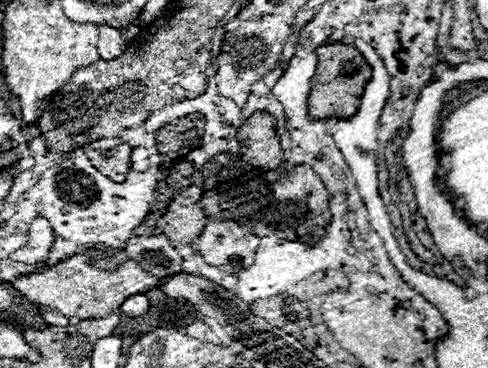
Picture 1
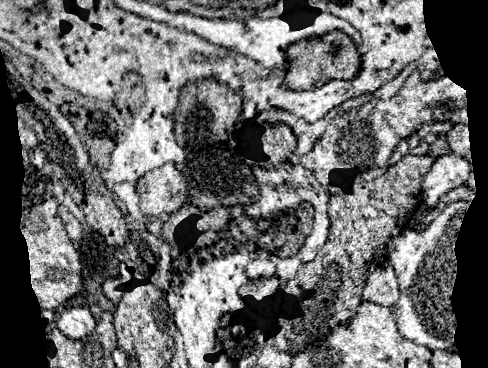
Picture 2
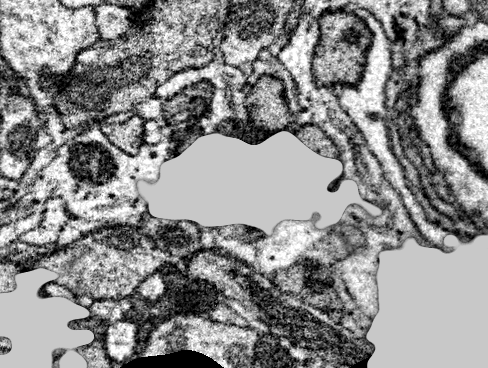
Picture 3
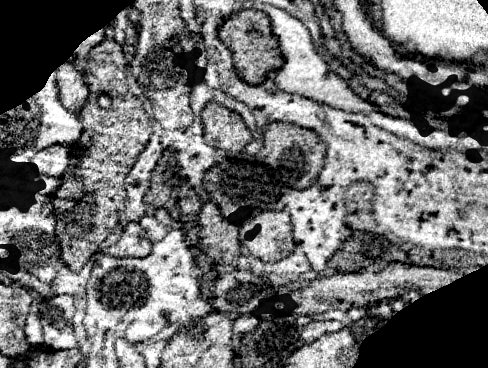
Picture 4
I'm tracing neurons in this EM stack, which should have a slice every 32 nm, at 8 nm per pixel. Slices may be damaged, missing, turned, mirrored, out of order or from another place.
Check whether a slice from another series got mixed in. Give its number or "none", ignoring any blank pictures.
none

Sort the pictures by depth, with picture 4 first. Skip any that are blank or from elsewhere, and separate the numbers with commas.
4, 2, 3, 1

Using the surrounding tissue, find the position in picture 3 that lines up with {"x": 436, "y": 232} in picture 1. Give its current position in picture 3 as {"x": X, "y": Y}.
{"x": 454, "y": 185}

